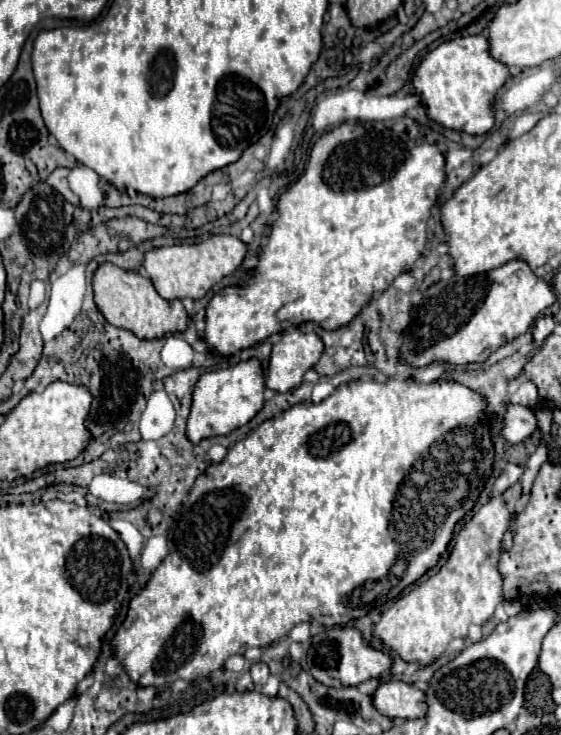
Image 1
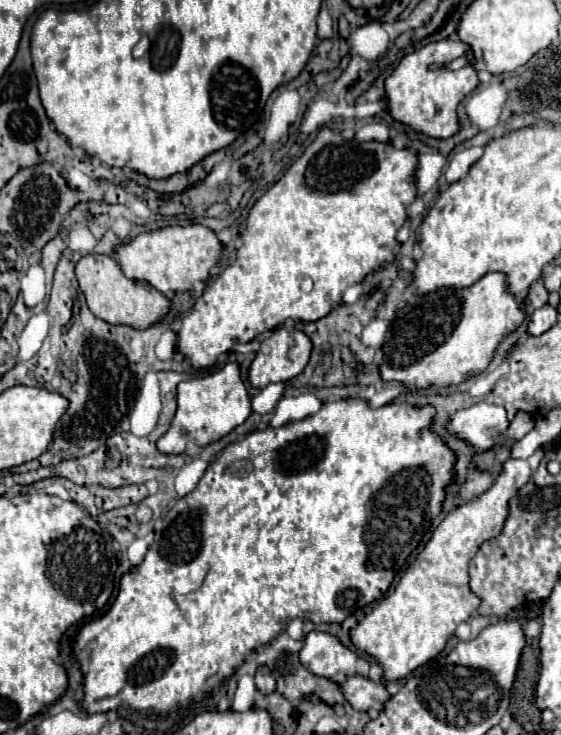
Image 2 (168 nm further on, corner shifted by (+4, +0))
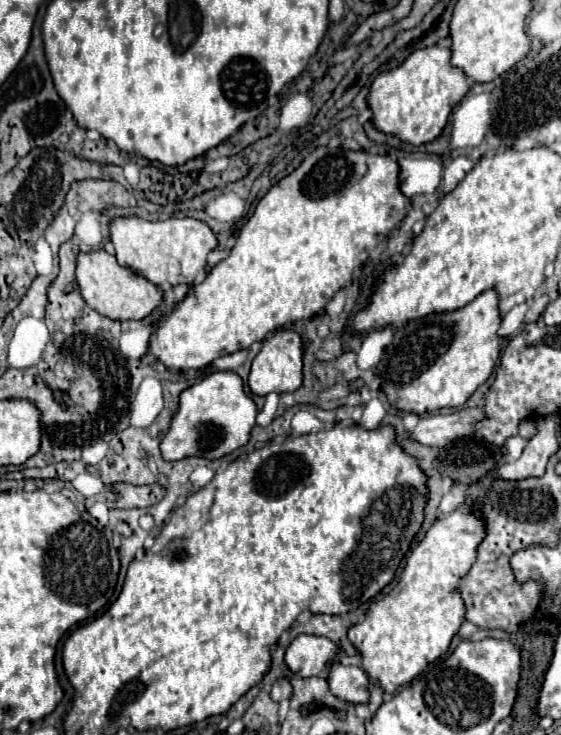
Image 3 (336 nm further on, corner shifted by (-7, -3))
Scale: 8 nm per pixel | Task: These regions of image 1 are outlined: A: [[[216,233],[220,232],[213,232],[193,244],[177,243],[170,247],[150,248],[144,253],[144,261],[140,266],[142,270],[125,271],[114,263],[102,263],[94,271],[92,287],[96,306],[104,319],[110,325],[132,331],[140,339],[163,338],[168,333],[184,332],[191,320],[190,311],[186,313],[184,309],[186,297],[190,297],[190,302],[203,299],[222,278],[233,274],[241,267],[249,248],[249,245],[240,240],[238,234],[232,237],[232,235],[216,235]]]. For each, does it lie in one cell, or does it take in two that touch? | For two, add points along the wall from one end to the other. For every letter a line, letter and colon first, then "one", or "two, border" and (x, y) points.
A: two, border (143, 270), (155, 290), (161, 296), (167, 300), (180, 298), (184, 301)

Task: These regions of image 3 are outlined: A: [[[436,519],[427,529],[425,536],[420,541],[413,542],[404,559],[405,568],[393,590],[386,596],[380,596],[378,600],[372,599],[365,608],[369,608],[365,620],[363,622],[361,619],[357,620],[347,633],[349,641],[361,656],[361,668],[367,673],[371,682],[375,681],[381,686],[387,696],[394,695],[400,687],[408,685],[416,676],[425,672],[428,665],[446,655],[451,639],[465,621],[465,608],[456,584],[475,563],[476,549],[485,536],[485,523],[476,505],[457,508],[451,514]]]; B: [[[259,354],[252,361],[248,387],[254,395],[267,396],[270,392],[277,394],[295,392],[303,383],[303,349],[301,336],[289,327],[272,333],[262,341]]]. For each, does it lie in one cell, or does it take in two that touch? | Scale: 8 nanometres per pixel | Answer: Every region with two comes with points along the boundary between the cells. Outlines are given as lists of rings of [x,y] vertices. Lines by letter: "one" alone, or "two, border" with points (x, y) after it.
A: one
B: one

